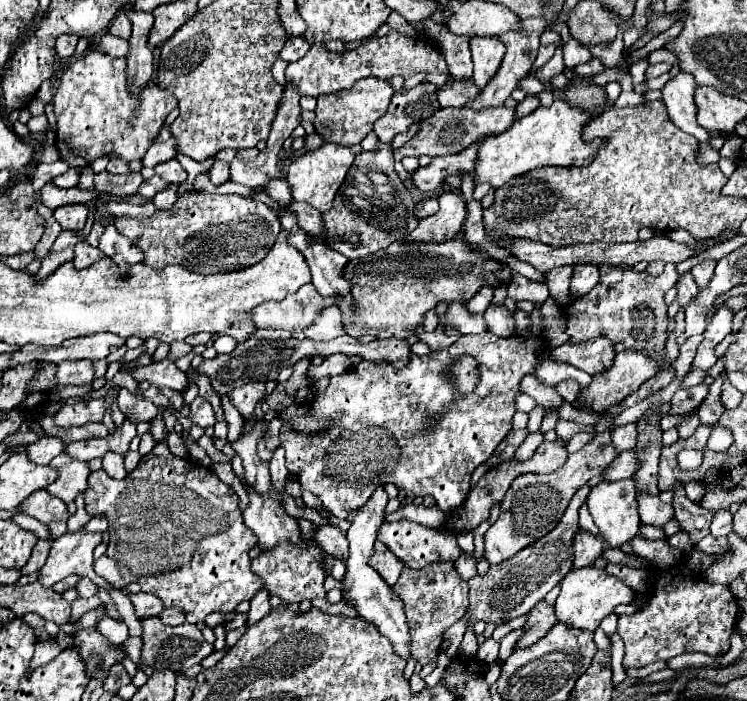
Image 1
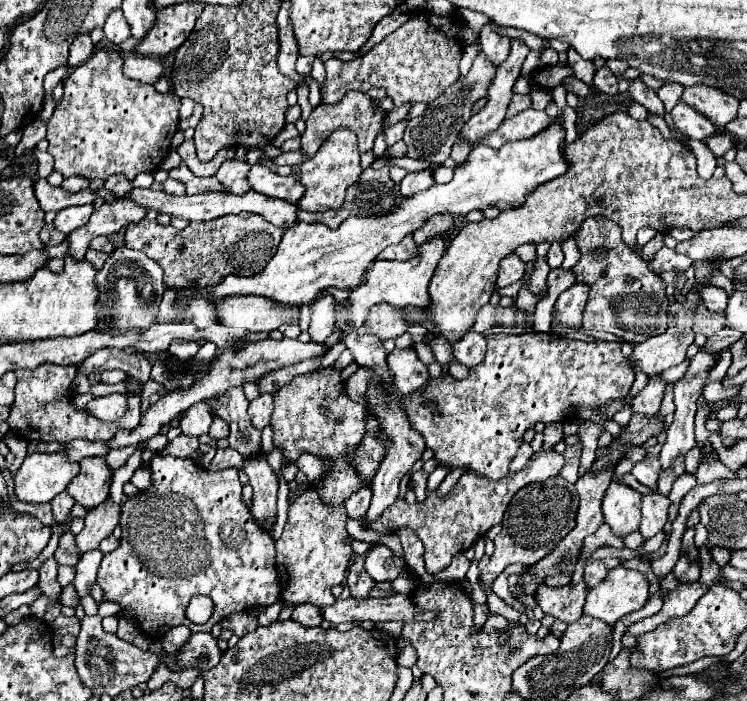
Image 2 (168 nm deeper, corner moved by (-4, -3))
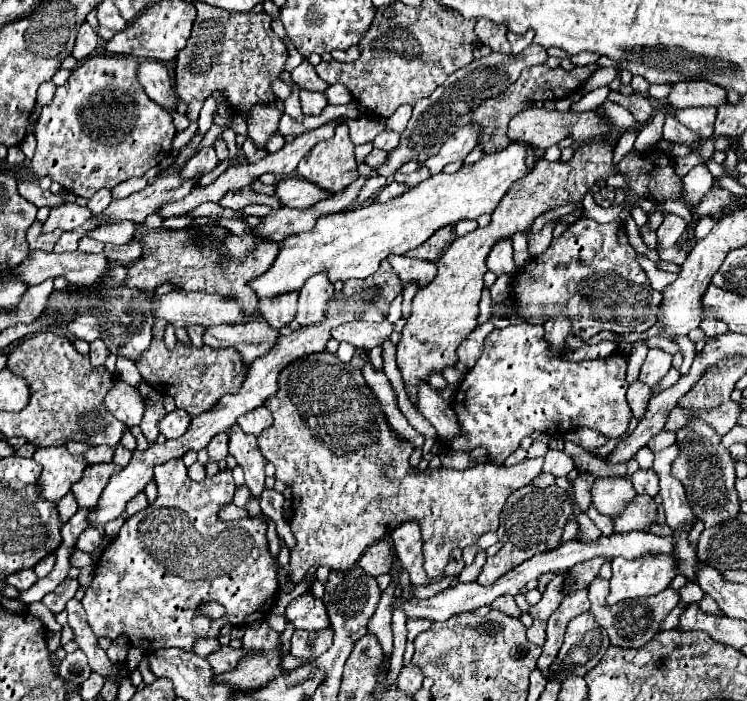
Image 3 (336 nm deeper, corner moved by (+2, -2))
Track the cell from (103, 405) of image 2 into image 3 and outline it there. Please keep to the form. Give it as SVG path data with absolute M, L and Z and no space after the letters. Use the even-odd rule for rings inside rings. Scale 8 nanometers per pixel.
M115 381L115 385L107 391L103 405L107 411L111 411L119 421L123 421L127 427L139 425L145 403L135 387L127 385L125 381Z

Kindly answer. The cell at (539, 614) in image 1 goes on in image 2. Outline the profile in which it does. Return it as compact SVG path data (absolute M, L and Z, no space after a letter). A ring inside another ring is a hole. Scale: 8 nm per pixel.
M583 580L575 586L561 586L561 588L537 586L535 590L535 600L543 608L543 612L569 624L583 616L585 596L587 584Z

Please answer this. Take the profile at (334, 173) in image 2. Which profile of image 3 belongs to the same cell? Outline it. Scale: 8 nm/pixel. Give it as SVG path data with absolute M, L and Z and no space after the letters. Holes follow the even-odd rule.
M341 123L335 129L335 137L319 141L299 163L299 177L315 183L319 189L329 193L339 193L351 185L357 175L357 161L353 153L353 141L349 137L349 127Z

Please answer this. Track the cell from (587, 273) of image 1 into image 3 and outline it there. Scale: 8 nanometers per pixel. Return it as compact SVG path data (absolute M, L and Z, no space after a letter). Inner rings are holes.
M559 313L557 317L547 319L547 323L543 327L545 327L545 339L551 345L551 355L557 355L563 349L563 345L565 345L565 337L571 331L571 319L569 319L569 315L565 315L565 313L561 315Z

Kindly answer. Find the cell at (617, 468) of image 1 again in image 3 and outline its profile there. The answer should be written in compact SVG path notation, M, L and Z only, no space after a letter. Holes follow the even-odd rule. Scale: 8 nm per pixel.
M639 469L639 471L635 471L633 475L631 475L631 483L633 483L633 487L635 487L635 491L639 493L639 495L651 495L651 497L655 497L657 495L657 475L655 475L655 471L653 469Z

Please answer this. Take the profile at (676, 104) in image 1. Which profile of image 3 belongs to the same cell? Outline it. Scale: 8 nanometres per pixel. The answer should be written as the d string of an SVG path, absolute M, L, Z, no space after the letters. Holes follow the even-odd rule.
M671 107L677 121L681 121L687 129L697 133L701 139L709 139L713 135L713 123L717 109L713 107L701 107L701 109L677 109Z

